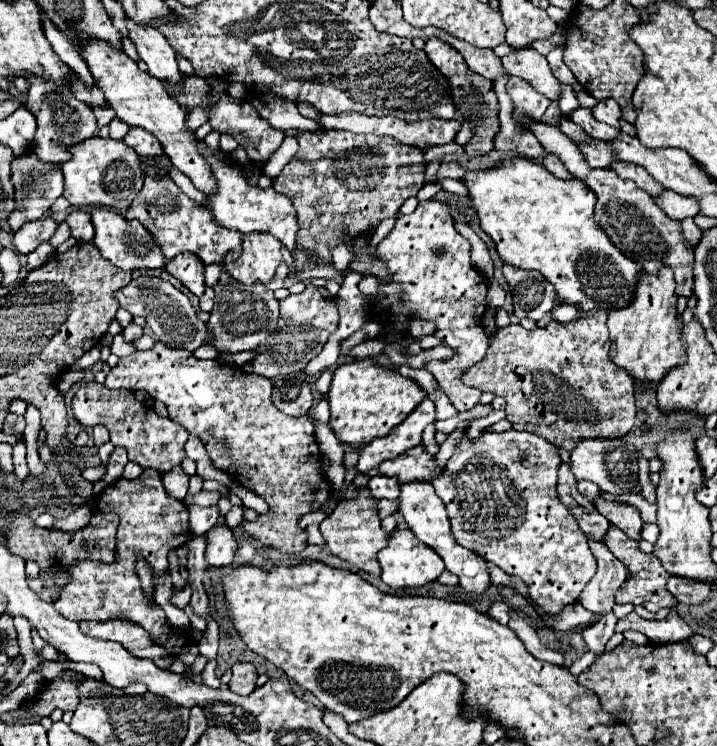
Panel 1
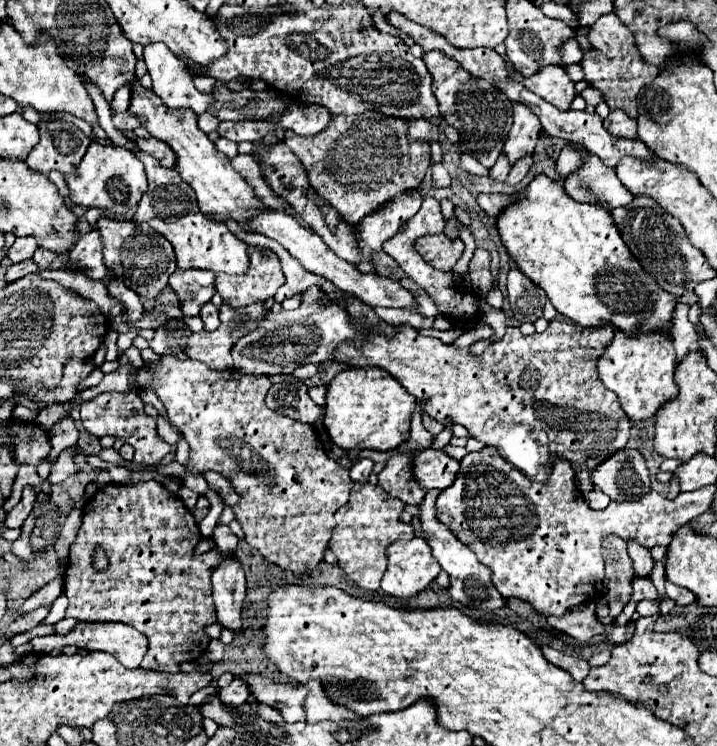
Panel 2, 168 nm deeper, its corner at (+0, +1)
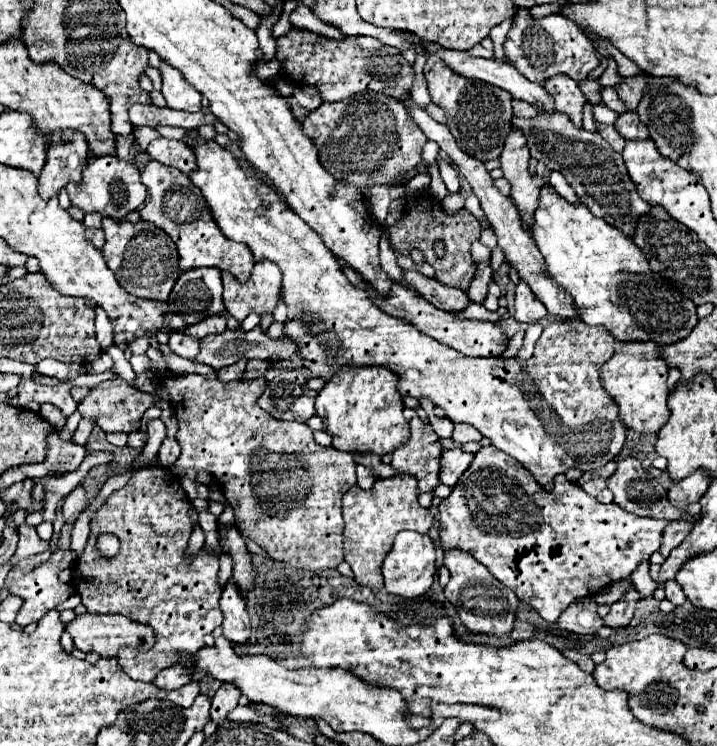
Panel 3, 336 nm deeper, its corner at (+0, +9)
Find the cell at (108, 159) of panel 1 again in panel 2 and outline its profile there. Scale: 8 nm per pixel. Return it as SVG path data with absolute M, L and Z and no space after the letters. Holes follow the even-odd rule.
M91 143L81 165L77 167L77 175L67 177L67 187L69 187L69 199L79 207L85 209L99 207L99 209L109 209L115 215L125 215L133 205L139 203L139 199L147 191L147 177L143 163L127 149L115 145Z

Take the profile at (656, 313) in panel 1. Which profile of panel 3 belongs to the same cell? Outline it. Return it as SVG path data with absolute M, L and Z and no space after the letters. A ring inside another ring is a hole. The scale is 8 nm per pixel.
M621 341L613 357L601 367L601 383L605 391L617 401L621 421L637 433L657 433L667 421L667 373L669 367L661 357L663 345L653 341Z

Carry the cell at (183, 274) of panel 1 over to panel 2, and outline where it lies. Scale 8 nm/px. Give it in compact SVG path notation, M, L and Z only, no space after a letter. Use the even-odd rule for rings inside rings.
M177 269L169 279L171 289L179 297L179 305L185 317L197 317L201 307L215 295L215 273Z

